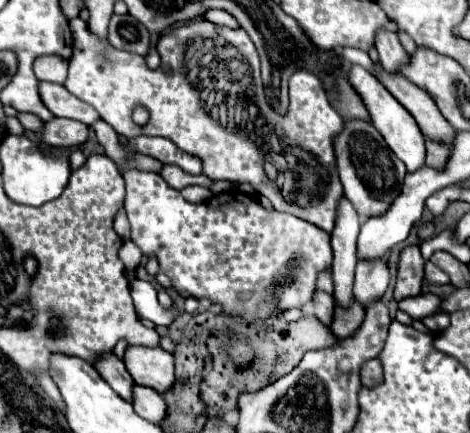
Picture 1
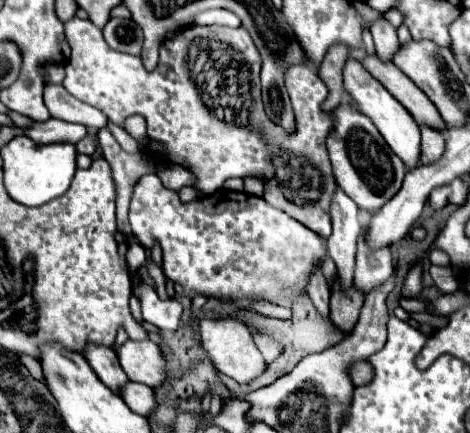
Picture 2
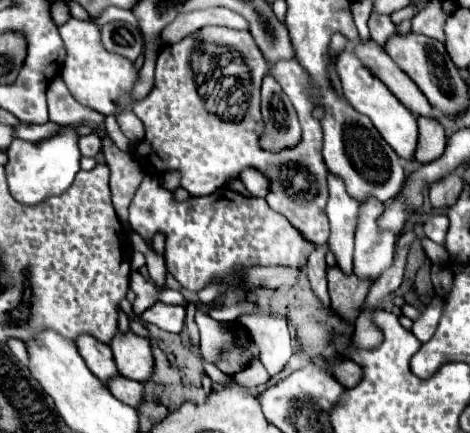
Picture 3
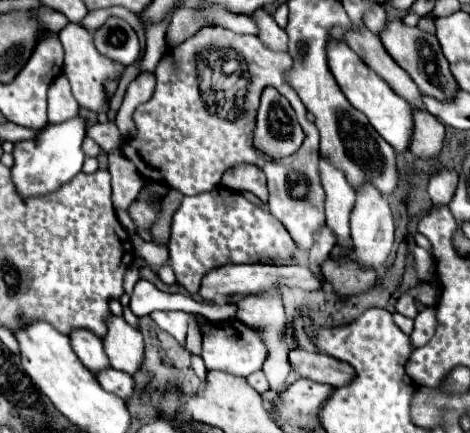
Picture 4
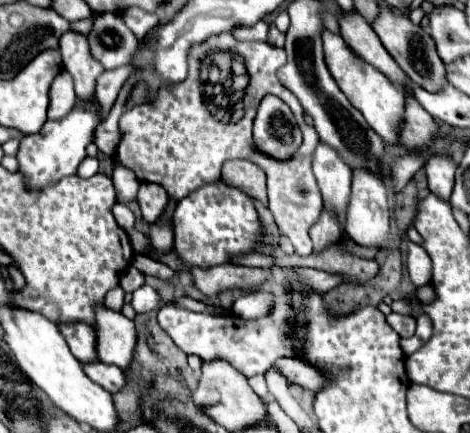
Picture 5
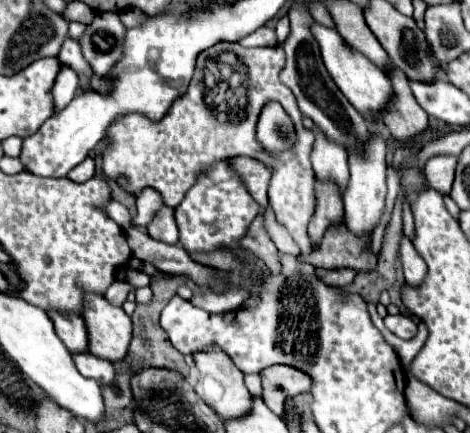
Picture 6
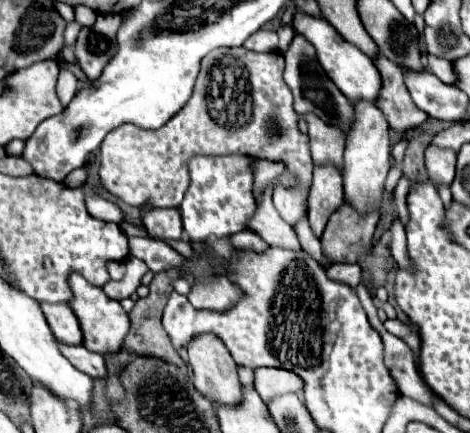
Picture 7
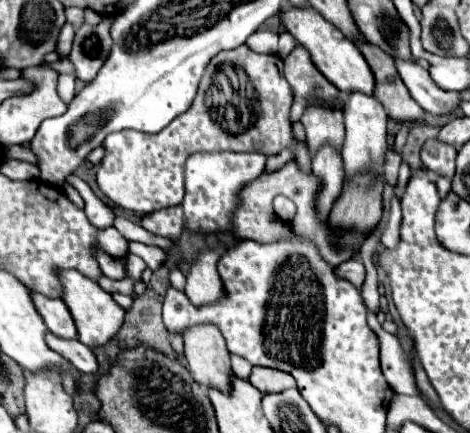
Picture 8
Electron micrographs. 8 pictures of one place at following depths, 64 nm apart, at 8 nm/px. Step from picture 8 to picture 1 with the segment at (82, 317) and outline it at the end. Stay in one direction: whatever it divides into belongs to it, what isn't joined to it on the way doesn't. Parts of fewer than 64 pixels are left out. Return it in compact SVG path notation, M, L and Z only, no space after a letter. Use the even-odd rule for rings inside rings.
M132 346L124 352L124 364L138 386L154 388L164 394L176 382L174 356L162 348Z

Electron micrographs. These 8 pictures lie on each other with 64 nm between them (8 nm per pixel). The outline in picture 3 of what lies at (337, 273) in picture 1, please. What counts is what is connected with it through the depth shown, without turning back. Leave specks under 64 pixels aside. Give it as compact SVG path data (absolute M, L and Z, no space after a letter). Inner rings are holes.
M328 174L328 188L330 188L330 198L326 214L330 220L330 238L326 246L336 256L338 268L342 272L352 272L354 234L356 234L360 204L352 196L348 196L344 182L336 174Z

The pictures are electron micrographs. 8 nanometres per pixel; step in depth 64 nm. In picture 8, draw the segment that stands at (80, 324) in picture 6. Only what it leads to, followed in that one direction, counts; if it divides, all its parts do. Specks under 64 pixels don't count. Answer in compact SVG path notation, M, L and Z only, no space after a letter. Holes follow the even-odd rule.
M32 294L32 300L34 300L36 310L44 318L44 322L52 334L56 334L64 340L78 338L74 318L70 316L70 310L66 308L62 298L46 298L42 294Z

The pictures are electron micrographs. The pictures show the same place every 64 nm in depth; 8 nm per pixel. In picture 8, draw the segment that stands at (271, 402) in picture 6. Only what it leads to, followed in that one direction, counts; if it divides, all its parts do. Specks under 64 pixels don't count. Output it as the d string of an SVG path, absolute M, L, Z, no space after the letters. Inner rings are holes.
M252 368L250 384L256 386L262 394L296 388L296 382L292 380L292 376L288 376L288 372L280 372L274 368Z

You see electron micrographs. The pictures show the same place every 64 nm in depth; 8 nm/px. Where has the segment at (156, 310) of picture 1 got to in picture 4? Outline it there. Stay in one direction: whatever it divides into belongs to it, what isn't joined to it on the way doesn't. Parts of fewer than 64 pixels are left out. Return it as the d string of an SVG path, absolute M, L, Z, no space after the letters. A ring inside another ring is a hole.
M156 310L150 314L152 320L166 330L168 334L172 334L182 346L186 340L186 332L188 332L188 314L186 312L168 312L168 310Z

